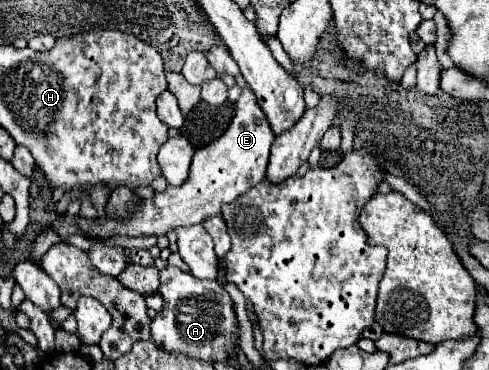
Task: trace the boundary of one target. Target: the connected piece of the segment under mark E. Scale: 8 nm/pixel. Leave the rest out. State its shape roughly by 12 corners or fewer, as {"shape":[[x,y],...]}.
{"shape":[[252,89],[226,133],[196,149],[190,177],[126,225],[80,231],[160,237],[220,215],[264,179],[274,133]]}

